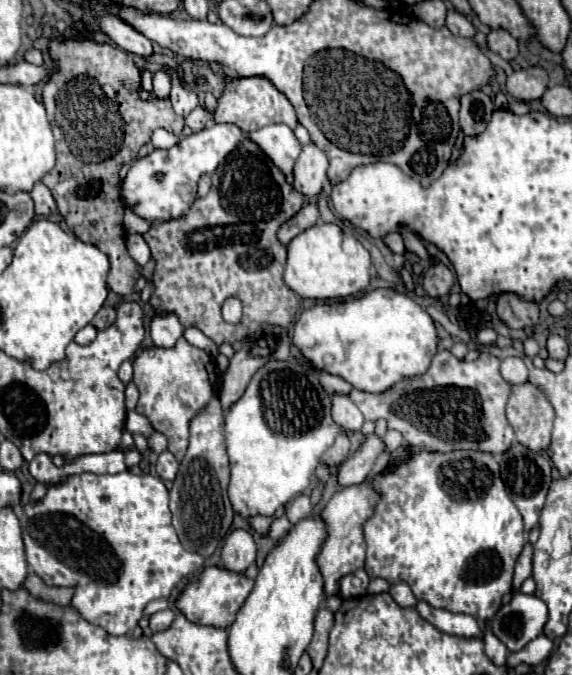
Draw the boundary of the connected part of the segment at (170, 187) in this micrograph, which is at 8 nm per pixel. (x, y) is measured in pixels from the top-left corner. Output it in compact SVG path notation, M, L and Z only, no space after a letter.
M212 124L196 134L190 134L182 138L178 144L174 144L168 150L152 150L144 158L138 158L132 168L128 170L128 176L120 182L120 198L124 208L130 208L134 214L144 218L146 222L166 222L184 216L192 202L196 200L196 184L202 174L214 174L216 166L240 144L240 138L244 138L244 132L238 126L232 124Z

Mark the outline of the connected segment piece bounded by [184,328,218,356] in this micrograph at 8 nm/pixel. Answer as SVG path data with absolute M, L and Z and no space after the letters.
M188 328L188 330L184 332L184 338L186 338L192 346L202 348L204 352L208 352L208 354L212 354L212 356L218 356L218 346L216 346L208 336L204 336L198 328Z

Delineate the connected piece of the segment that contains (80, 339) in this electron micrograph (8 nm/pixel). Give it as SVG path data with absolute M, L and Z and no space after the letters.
M88 324L88 326L84 326L78 334L76 334L76 342L78 344L88 344L88 342L92 342L94 338L96 338L96 334L98 334L98 330L92 326L92 324Z

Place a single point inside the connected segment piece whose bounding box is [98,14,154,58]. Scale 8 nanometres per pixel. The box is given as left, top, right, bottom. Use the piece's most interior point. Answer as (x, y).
(125, 36)

